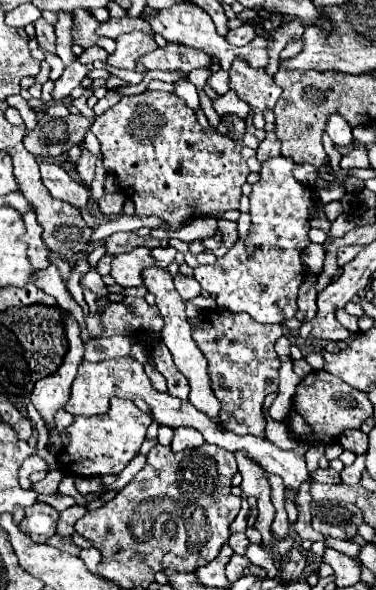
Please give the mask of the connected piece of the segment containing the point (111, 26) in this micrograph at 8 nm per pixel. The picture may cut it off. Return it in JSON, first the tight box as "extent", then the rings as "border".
{"extent":[97,17,155,39],"border":[[[123,17],[123,19],[109,19],[107,23],[101,23],[101,27],[97,29],[99,35],[103,37],[111,37],[111,39],[117,39],[119,35],[123,33],[129,33],[129,31],[143,31],[147,35],[155,35],[151,25],[143,23],[143,19],[131,19],[131,17]]]}

